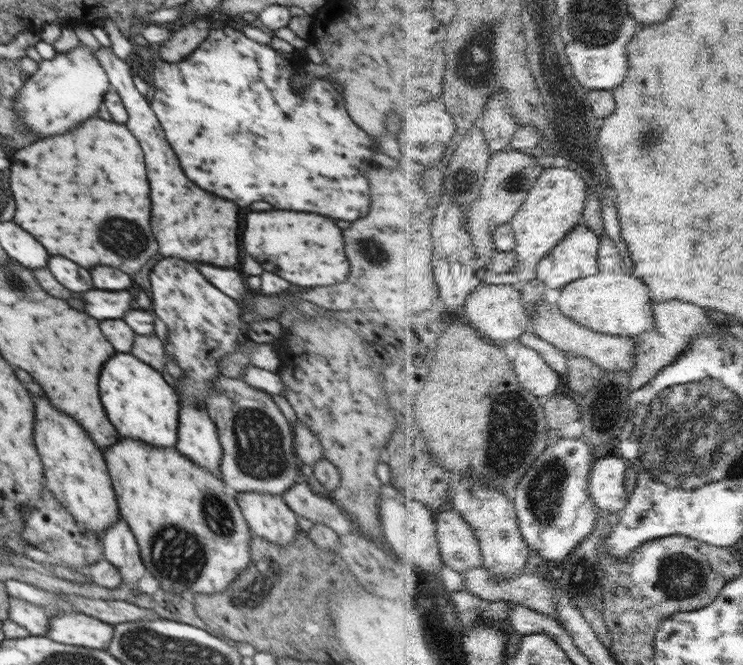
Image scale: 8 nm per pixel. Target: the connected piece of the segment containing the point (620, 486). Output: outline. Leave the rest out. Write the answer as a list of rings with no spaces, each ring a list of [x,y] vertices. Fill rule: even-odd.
[[[602,458],[594,465],[590,492],[601,513],[622,515],[631,497],[627,489],[628,464],[624,458]]]

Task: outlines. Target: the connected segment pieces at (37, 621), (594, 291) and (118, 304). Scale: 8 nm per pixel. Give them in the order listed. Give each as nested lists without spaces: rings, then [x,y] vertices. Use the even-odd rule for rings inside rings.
[[[9,596],[9,605],[10,619],[26,627],[31,635],[47,634],[51,617],[46,610],[15,596]]]
[[[601,271],[576,280],[562,289],[558,304],[568,318],[606,334],[634,337],[657,327],[650,286],[644,280],[626,273]]]
[[[90,290],[82,298],[86,304],[86,314],[90,314],[96,320],[122,318],[124,312],[128,312],[132,308],[132,294],[128,290],[124,290],[124,292]]]

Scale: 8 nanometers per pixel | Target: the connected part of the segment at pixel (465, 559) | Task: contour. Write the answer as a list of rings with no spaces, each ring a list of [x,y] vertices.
[[[450,507],[437,515],[437,522],[445,564],[464,574],[485,564],[477,532],[460,512]]]

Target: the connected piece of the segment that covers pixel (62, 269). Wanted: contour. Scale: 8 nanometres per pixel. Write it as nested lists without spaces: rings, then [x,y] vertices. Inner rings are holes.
[[[54,256],[50,258],[48,262],[48,270],[54,274],[54,278],[66,286],[68,290],[72,292],[86,292],[92,288],[92,278],[90,278],[90,272],[78,264],[74,264],[72,260],[68,258],[60,258],[60,256]]]

